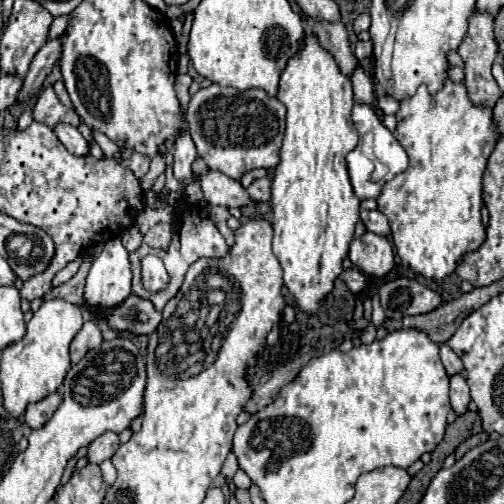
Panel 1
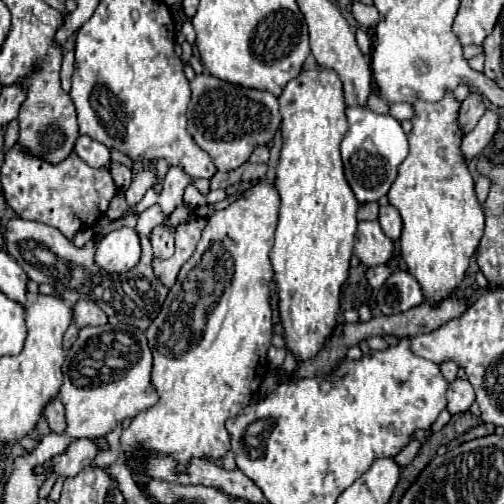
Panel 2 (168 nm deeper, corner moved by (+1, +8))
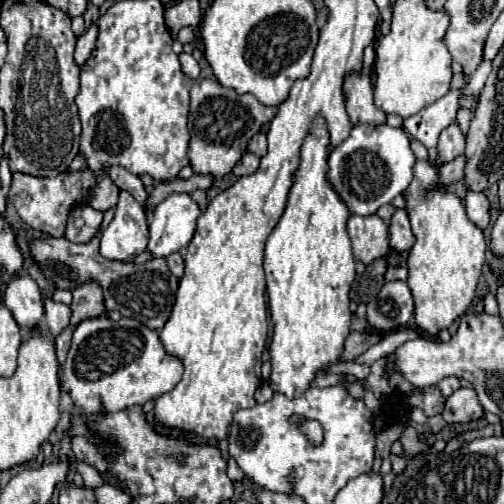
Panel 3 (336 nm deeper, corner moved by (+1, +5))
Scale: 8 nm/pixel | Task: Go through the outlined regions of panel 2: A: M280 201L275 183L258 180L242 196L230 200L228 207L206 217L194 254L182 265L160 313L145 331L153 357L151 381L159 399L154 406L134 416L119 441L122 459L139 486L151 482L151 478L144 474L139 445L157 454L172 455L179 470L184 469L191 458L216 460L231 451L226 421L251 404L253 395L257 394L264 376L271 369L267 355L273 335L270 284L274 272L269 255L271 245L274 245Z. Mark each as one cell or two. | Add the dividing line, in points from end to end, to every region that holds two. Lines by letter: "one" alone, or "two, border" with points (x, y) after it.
A: one

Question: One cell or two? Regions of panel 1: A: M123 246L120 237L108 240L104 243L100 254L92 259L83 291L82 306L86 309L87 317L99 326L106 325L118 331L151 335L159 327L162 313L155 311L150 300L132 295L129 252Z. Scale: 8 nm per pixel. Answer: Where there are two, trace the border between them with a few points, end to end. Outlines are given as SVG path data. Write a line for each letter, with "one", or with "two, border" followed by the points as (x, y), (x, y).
A: two, border (131, 295), (114, 308), (98, 323)

